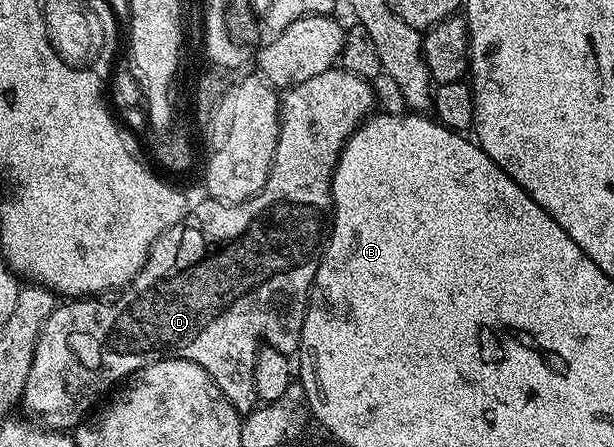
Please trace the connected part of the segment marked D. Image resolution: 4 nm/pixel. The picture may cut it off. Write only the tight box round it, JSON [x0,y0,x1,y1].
[21,67,375,431]

